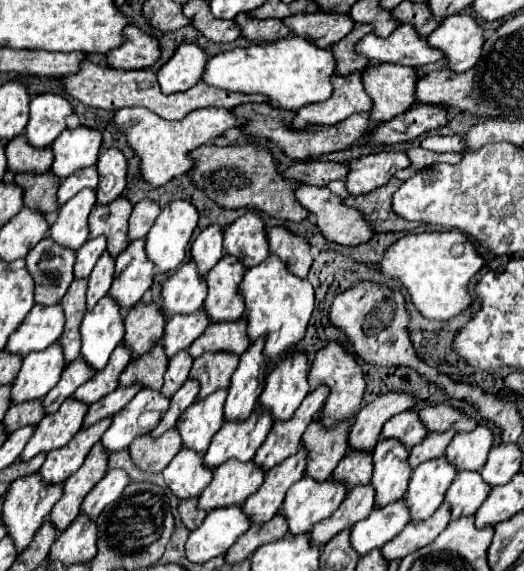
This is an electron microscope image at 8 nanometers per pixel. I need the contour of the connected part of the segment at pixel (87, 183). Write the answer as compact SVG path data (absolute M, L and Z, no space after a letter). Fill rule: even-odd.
M86 167L82 171L76 171L68 179L62 181L62 185L58 189L58 205L64 205L68 199L72 199L82 189L96 189L96 187L98 187L96 167Z

